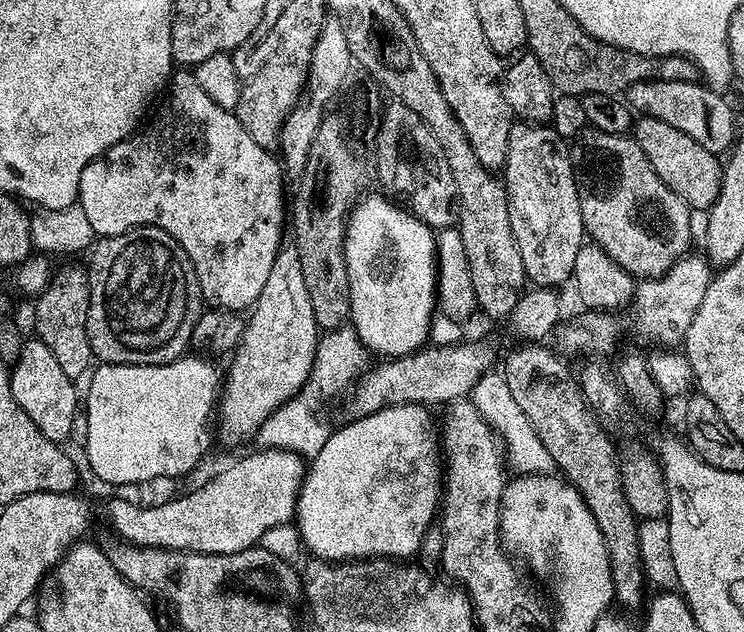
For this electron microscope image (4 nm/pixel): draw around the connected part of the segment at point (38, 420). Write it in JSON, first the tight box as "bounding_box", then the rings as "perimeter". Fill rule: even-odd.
{"bounding_box":[10,338,78,442],"perimeter":[[[39,338],[25,339],[21,357],[16,364],[11,365],[10,375],[14,398],[18,406],[22,406],[26,414],[30,414],[30,422],[34,422],[34,426],[38,426],[38,430],[42,430],[46,438],[57,442],[67,439],[71,434],[74,412],[78,407],[76,388],[72,385],[75,383],[73,377],[65,374],[62,366],[58,366],[58,361],[54,354],[50,354],[46,342]]]}

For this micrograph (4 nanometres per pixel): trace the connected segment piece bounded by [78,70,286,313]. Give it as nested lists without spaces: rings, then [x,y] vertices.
[[[173,71],[170,83],[166,88],[167,96],[168,101],[161,106],[160,113],[152,121],[149,119],[143,127],[126,137],[125,140],[110,146],[110,150],[103,152],[97,160],[86,166],[86,170],[82,170],[78,206],[82,210],[82,214],[86,214],[90,226],[96,231],[97,237],[100,238],[117,236],[141,226],[166,230],[166,234],[170,234],[170,238],[174,238],[178,242],[178,246],[182,246],[182,250],[186,250],[186,254],[191,258],[196,277],[200,283],[200,295],[203,303],[212,308],[222,308],[225,312],[243,313],[245,310],[251,309],[256,303],[258,294],[262,294],[262,286],[266,286],[266,278],[270,275],[270,270],[274,266],[274,258],[280,253],[282,247],[280,239],[284,236],[284,228],[286,232],[285,169],[282,167],[281,161],[269,149],[258,146],[258,142],[254,142],[254,138],[250,138],[246,126],[242,126],[240,117],[236,115],[233,109],[218,106],[218,102],[213,102],[206,95],[206,90],[202,90],[202,86],[198,86],[195,71]]]

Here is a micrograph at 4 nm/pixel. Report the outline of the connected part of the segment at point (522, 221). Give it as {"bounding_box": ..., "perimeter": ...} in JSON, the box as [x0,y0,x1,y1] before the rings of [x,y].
{"bounding_box":[502,122,586,288],"perimeter":[[[516,122],[510,130],[507,148],[502,178],[510,225],[520,248],[525,277],[535,287],[558,288],[573,277],[578,250],[586,240],[569,145],[550,126]]]}

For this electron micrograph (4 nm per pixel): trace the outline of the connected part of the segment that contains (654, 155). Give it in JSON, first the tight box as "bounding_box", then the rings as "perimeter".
{"bounding_box":[634,116,722,209],"perimeter":[[[640,116],[635,121],[634,138],[638,146],[642,146],[642,154],[646,154],[650,166],[654,166],[654,174],[658,174],[658,178],[662,178],[662,182],[666,182],[666,186],[670,186],[674,194],[683,198],[689,209],[711,208],[720,193],[722,171],[721,161],[713,152],[698,146],[694,138],[686,138],[682,130],[674,130],[674,126],[668,125],[667,122],[658,122],[658,118],[649,116]]]}

